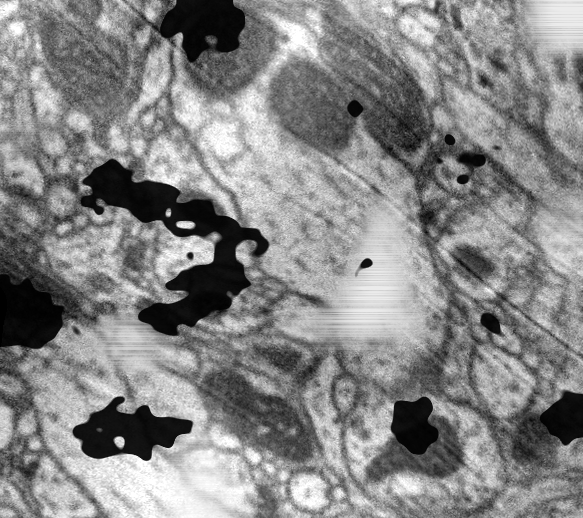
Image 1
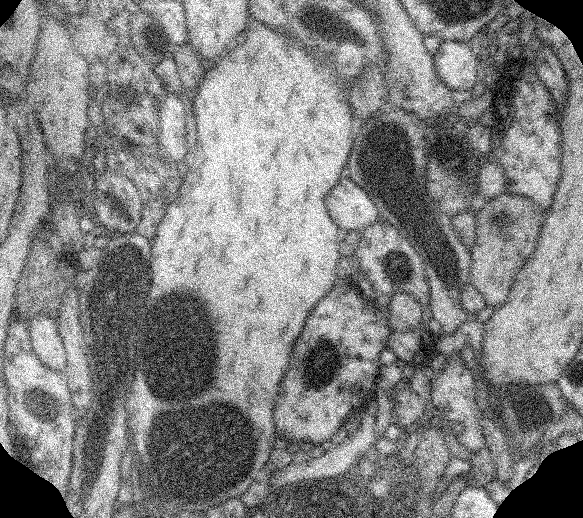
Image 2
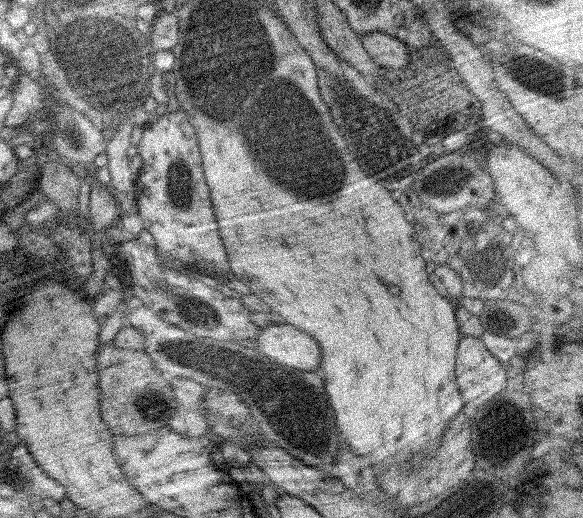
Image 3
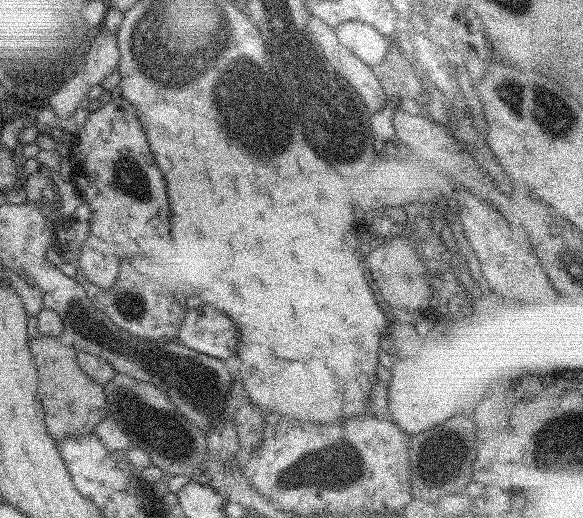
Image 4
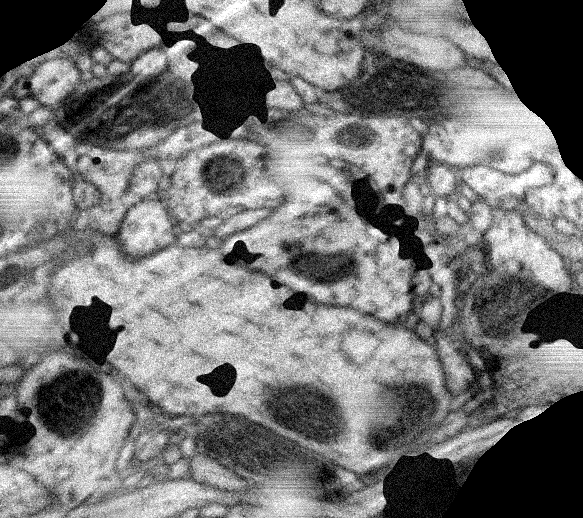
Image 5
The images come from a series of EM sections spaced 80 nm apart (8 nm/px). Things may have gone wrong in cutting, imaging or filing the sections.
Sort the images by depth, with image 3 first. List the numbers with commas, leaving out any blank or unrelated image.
3, 2, 4, 1, 5

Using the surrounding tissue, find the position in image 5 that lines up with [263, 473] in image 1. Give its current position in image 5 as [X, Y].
[103, 63]

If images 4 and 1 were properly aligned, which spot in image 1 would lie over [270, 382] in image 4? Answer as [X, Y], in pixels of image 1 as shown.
[361, 364]

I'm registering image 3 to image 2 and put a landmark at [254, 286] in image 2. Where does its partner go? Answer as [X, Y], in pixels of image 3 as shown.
[292, 234]

